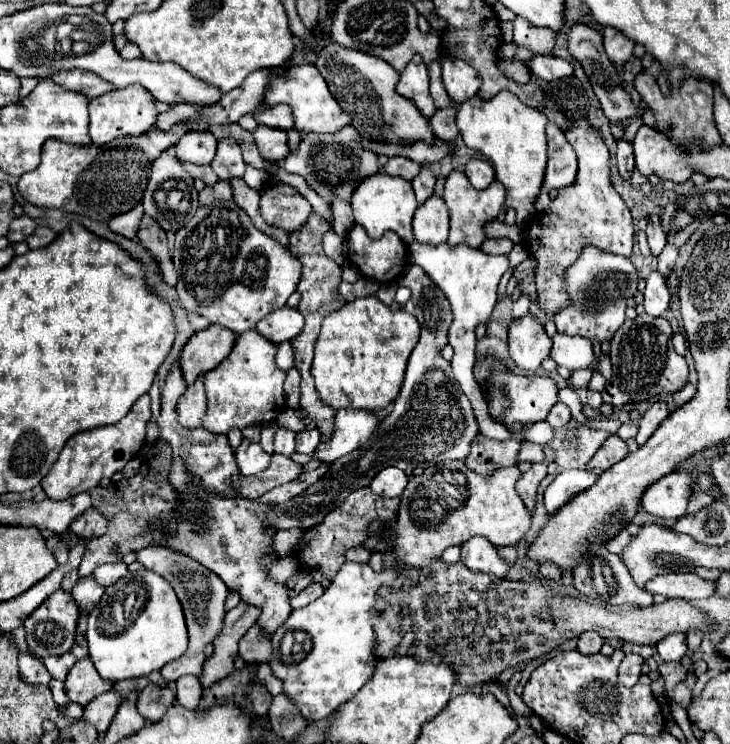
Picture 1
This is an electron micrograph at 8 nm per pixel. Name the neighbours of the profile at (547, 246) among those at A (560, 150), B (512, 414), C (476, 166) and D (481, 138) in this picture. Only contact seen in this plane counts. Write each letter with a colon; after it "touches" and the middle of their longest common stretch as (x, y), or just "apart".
A: touches (576, 158)
B: apart
C: apart
D: touches (528, 219)

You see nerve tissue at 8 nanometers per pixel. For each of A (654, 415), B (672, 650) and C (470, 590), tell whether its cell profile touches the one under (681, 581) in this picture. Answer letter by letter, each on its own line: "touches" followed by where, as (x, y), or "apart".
A: apart
B: apart
C: touches (678, 598)

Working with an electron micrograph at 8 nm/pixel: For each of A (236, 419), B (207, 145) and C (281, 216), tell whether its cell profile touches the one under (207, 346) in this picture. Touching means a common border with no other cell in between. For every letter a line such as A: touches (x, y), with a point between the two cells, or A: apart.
A: touches (223, 359)
B: apart
C: apart

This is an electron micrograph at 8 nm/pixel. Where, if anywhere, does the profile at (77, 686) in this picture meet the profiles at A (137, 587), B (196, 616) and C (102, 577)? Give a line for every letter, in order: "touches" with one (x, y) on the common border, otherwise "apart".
A: touches (97, 671)
B: apart
C: apart

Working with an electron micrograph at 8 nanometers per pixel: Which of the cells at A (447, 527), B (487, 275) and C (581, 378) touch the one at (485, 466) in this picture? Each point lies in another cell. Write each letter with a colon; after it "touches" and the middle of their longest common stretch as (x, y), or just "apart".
A: touches (486, 476)
B: touches (497, 439)
C: apart

